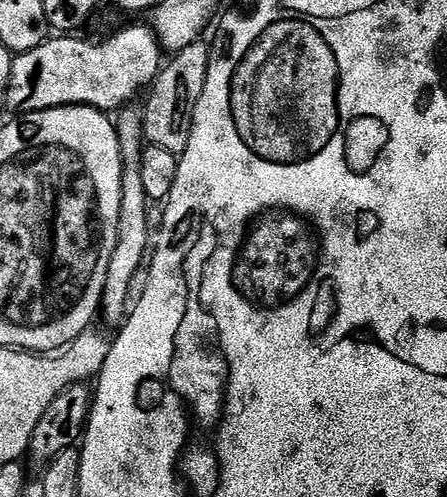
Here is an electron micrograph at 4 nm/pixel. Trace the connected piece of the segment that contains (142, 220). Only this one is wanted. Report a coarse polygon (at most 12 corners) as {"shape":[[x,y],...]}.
{"shape":[[117,111],[122,157],[118,239],[100,314],[127,317],[129,284],[152,242],[140,177],[143,111]]}

